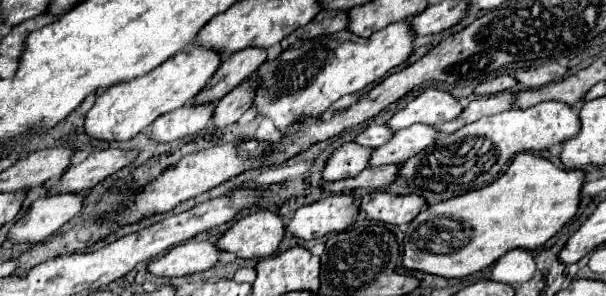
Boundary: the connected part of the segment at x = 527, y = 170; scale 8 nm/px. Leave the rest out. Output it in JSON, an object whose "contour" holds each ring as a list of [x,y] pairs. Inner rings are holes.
{"contour":[[[520,153],[512,159],[506,173],[490,185],[430,205],[422,213],[418,213],[418,217],[408,223],[404,233],[402,267],[452,279],[482,271],[512,249],[522,247],[534,251],[574,217],[574,213],[578,211],[582,185],[582,171],[558,169],[544,157]],[[440,217],[458,221],[464,229],[472,229],[470,241],[462,247],[448,249],[448,243],[440,239],[438,229],[432,229],[432,221]]]}

